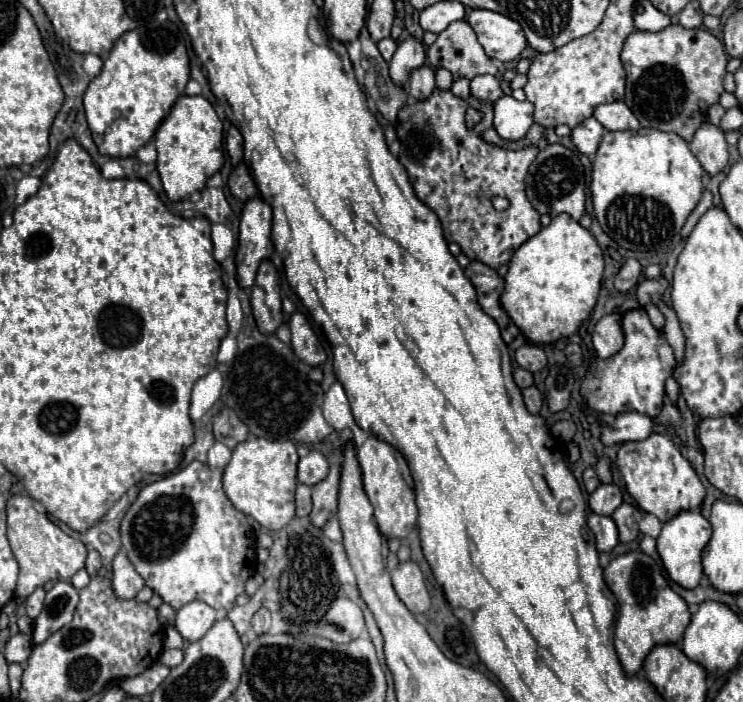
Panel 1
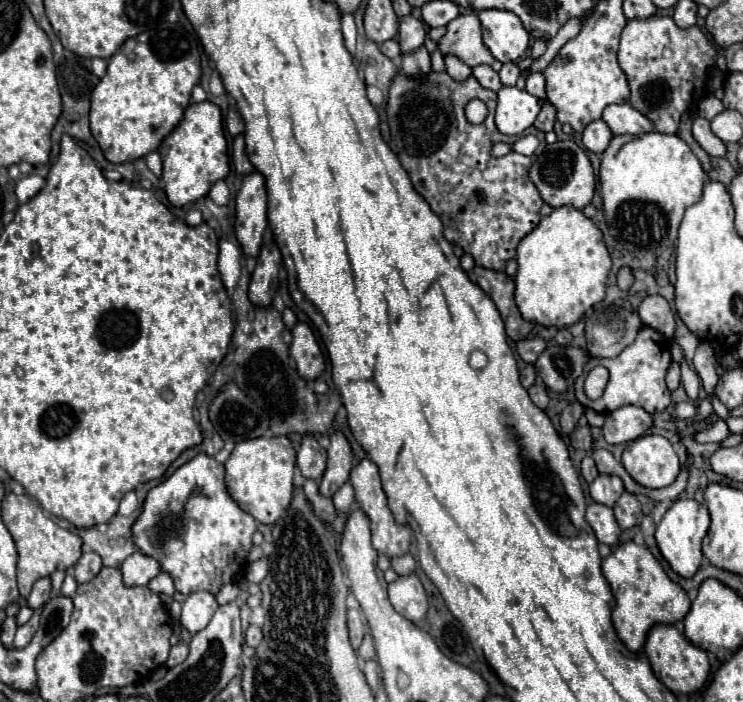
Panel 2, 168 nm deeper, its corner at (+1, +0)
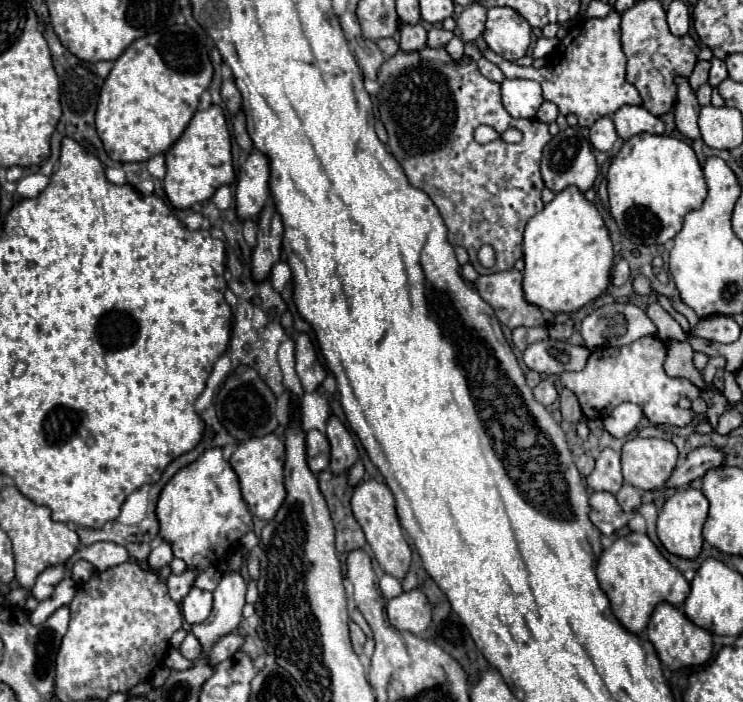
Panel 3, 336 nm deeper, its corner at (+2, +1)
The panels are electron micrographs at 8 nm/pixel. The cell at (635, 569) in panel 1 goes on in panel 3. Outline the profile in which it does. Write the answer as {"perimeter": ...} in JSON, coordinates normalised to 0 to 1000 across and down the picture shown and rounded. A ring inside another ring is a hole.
{"perimeter":[[[847,758],[844,764],[830,766],[817,783],[812,783],[803,801],[803,826],[820,849],[830,883],[852,903],[865,900],[879,866],[887,858],[917,863],[930,840],[922,821],[908,806],[903,806],[903,801],[884,783],[871,761],[860,758]]]}

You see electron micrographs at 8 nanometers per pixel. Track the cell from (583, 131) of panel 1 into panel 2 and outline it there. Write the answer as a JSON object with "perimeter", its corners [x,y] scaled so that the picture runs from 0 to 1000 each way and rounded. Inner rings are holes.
{"perimeter":[[[810,170],[797,172],[783,189],[783,204],[797,218],[810,218],[818,209],[821,198],[824,198],[824,187],[818,184],[818,178]]]}

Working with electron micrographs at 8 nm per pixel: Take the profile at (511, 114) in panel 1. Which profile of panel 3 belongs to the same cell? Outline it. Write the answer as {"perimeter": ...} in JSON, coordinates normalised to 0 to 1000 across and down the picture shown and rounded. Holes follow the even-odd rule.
{"perimeter":[[[680,111],[674,120],[677,151],[690,168],[717,168],[723,154],[731,148],[725,117],[693,111]]]}

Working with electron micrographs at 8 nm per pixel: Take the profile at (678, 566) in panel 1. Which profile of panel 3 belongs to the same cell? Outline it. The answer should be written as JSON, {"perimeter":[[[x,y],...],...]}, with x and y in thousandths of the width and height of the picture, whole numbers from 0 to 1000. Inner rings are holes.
{"perimeter":[[[925,695],[925,698],[911,698],[903,709],[895,712],[892,726],[887,729],[887,741],[884,741],[884,761],[887,769],[892,772],[892,778],[911,792],[919,795],[938,795],[946,778],[946,746],[952,741],[952,709],[946,707],[943,698],[935,695]]]}

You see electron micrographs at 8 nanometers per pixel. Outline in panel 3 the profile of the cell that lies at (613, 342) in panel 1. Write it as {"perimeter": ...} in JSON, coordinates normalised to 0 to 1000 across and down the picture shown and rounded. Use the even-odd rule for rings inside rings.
{"perimeter":[[[817,433],[782,459],[782,479],[793,499],[806,493],[841,493],[865,479],[884,476],[884,464],[857,436]]]}

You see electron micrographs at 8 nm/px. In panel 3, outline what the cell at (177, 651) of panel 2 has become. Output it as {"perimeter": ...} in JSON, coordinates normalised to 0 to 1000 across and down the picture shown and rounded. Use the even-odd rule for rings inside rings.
{"perimeter":[[[254,900],[254,903],[252,903],[252,909],[246,912],[246,917],[244,917],[241,929],[244,929],[249,937],[262,940],[262,934],[268,934],[268,912]]]}

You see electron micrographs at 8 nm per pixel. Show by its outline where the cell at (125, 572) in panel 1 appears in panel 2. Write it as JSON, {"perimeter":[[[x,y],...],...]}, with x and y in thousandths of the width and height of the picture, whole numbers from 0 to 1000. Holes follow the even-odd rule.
{"perimeter":[[[183,785],[162,805],[162,813],[167,830],[172,836],[183,836],[183,833],[199,833],[199,828],[215,816],[215,805],[205,793],[197,793],[188,785]]]}

